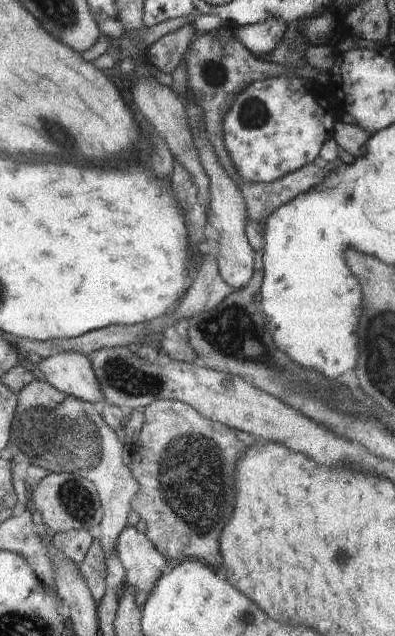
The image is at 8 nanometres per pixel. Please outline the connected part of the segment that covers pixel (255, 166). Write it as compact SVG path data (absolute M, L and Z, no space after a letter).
M278 76L252 82L231 103L223 119L223 142L238 175L248 183L267 184L313 163L322 145L331 139L334 127L333 107L310 94L310 84L296 76Z

